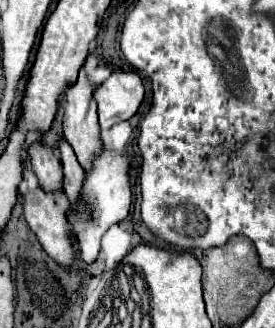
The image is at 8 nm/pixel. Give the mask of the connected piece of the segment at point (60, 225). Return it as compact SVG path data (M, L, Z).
M37 187L37 189L27 191L23 195L23 213L25 213L25 219L27 219L29 227L31 227L31 231L37 235L43 249L63 267L71 267L73 259L77 257L77 253L73 249L71 231L67 229L69 227L67 217L65 217L69 207L71 207L69 199L67 199L67 195L63 195L63 191L55 191L55 195L47 195L47 191Z

